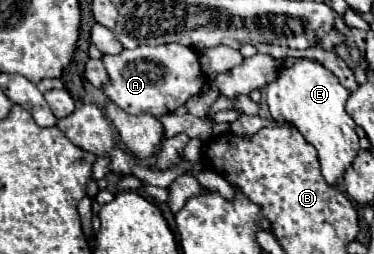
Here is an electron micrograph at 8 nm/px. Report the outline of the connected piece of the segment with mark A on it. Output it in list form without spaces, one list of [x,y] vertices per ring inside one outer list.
[[[179,43],[137,47],[133,51],[121,51],[119,55],[105,55],[101,61],[105,63],[109,75],[109,81],[101,89],[105,91],[109,101],[119,105],[129,115],[151,113],[155,117],[161,117],[185,105],[187,99],[197,95],[205,85],[197,53],[191,47]]]

